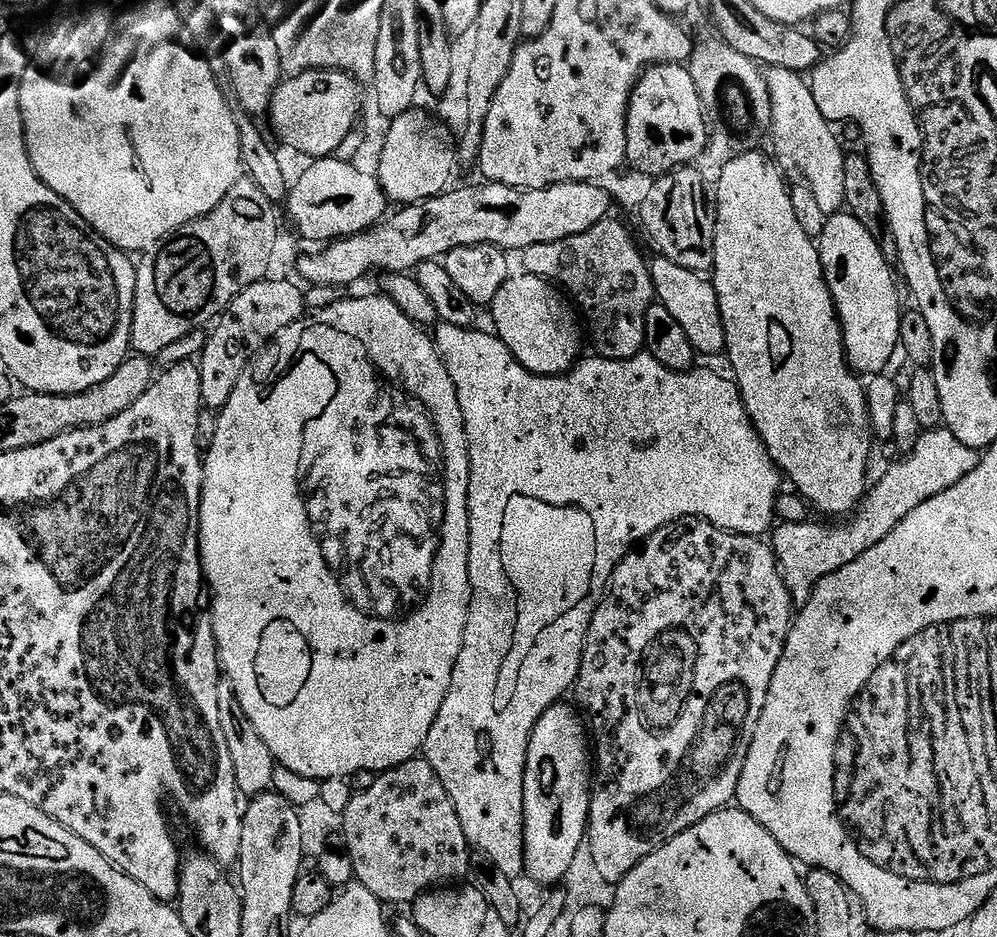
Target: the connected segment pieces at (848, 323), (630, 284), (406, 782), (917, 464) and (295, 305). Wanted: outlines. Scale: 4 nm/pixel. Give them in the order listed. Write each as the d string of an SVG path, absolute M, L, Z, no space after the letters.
M847 210L829 215L822 234L818 237L820 261L826 278L826 286L832 295L836 314L840 317L840 329L844 335L844 355L852 371L871 378L883 373L892 360L892 355L900 348L900 296L896 293L894 270L888 264L888 256L883 252L881 241L874 238L870 231L858 222Z
M607 218L598 221L585 233L574 234L562 238L561 241L538 242L538 246L523 249L523 256L523 271L527 275L543 276L545 280L563 289L570 300L570 295L572 295L571 303L577 304L575 307L586 325L587 335L588 332L592 335L592 344L596 347L593 349L599 355L605 356L608 360L629 360L645 351L646 310L650 310L656 292L651 282L649 261L640 253L640 248L636 245L631 230L622 221Z
M408 760L397 768L379 773L370 790L353 795L349 808L342 815L342 821L342 835L344 844L350 850L355 883L366 886L366 890L370 890L370 894L374 894L385 905L407 905L437 886L463 881L460 879L467 872L469 875L474 856L462 830L462 822L458 822L458 810L454 810L454 802L450 802L450 794L446 794L442 778L434 774L434 766L430 766L428 760Z
M941 426L927 429L920 434L914 449L887 468L876 486L865 493L859 508L846 521L824 522L828 524L818 524L815 520L779 523L770 543L793 605L802 608L809 600L812 589L822 578L849 565L859 554L880 542L902 518L906 518L922 502L956 485L974 470L979 457L977 449L960 442L948 428Z
M265 278L246 286L242 294L228 303L228 307L220 313L214 327L208 332L208 341L198 357L203 407L213 410L224 408L230 394L234 394L234 386L238 386L238 378L242 378L246 366L256 353L278 333L286 330L286 326L304 319L306 309L304 296L300 293L301 285L291 284L288 280L272 279Z

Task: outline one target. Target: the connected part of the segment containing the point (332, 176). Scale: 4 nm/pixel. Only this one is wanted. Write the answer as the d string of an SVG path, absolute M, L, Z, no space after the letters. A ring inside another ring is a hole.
M316 158L309 164L312 165L294 180L286 201L293 226L306 239L331 242L375 228L385 219L390 199L371 171L363 172L355 168L355 163L339 158Z

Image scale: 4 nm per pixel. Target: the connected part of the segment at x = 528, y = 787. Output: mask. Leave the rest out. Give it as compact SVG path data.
M571 703L550 706L532 731L524 771L524 867L523 871L541 886L556 886L565 879L578 846L588 835L588 811L592 801L594 768L590 763L590 736L586 724Z

